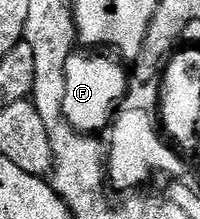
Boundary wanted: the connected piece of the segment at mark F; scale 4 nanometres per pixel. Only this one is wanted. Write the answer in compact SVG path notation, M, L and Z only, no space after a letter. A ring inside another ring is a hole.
M81 37L68 48L68 56L62 62L62 94L58 92L58 118L70 138L90 144L90 134L104 132L110 118L118 118L122 113L122 97L125 95L126 68L119 59L111 60L108 56L99 56L97 47ZM121 95L121 98L120 98Z

